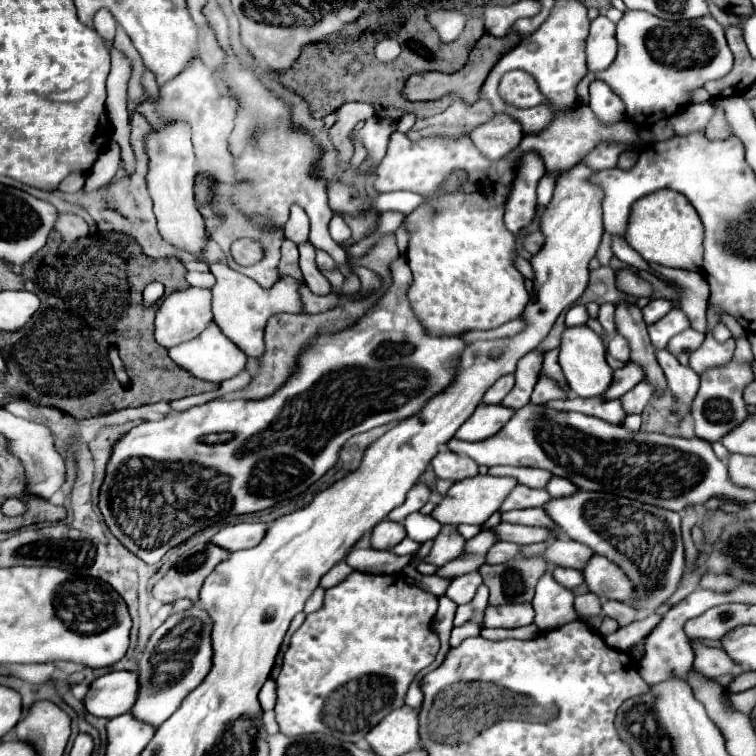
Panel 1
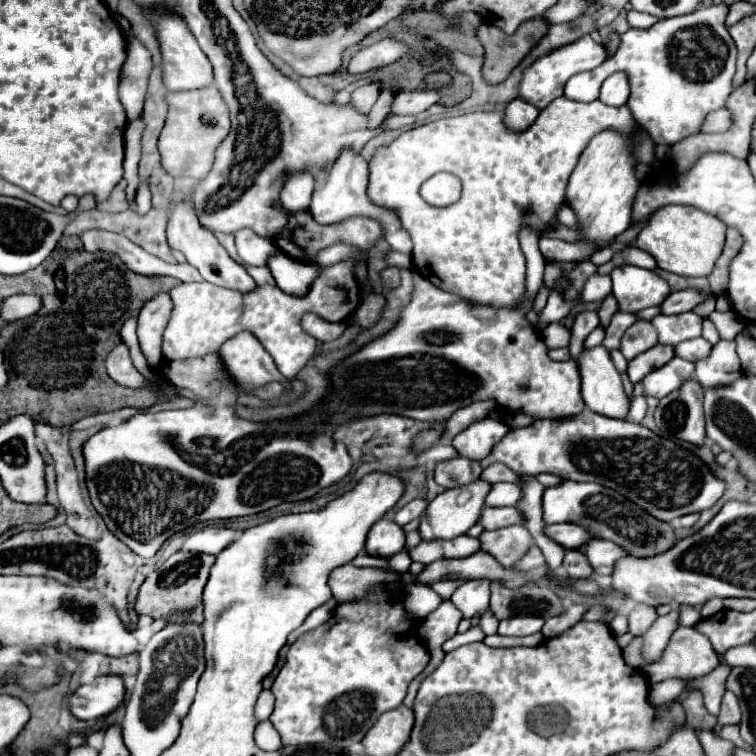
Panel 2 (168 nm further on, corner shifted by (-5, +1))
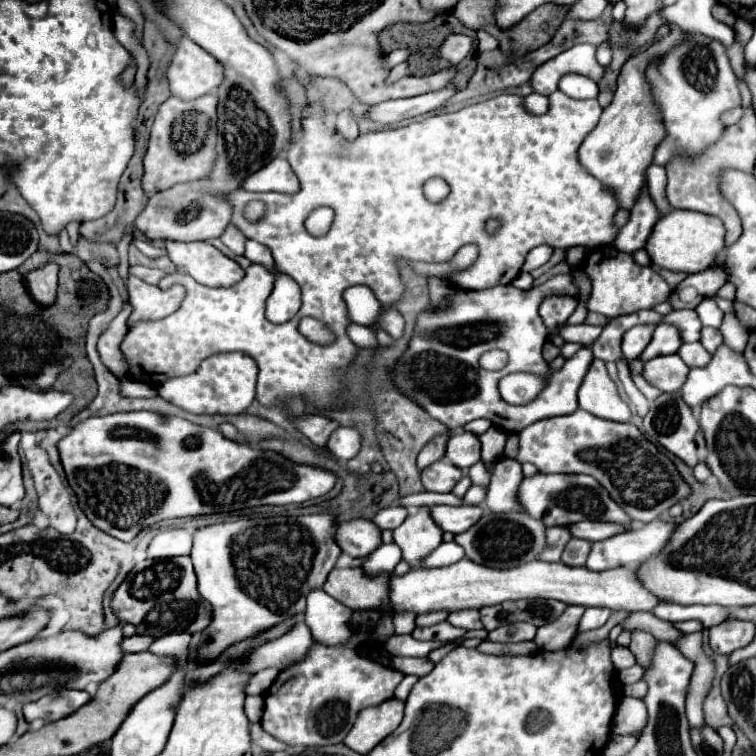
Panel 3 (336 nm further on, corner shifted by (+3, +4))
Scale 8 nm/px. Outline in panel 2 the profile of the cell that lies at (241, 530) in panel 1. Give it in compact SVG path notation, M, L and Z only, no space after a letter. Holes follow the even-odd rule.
M205 527L201 531L195 531L187 537L183 551L197 551L197 553L211 553L219 555L223 549L227 549L241 531L237 529L225 529L225 527Z

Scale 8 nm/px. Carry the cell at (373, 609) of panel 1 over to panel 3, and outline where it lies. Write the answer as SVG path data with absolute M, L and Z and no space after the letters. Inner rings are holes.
M353 634L351 642L343 646L315 644L303 662L279 672L265 694L263 730L289 746L331 746L343 742L359 710L393 698L397 684L403 680L401 672L359 654L357 646L369 640L371 634L365 634L365 638Z

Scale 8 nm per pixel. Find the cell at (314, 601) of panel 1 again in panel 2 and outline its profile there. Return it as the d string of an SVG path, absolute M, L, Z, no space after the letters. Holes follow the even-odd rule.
M329 599L325 605L313 609L313 611L309 613L309 617L305 619L305 623L303 623L295 633L291 633L289 643L293 643L301 633L305 633L305 631L309 631L309 629L315 629L319 627L319 625L329 621L329 617L333 615L333 609L335 609L335 607L337 607L337 601L335 601L335 599Z

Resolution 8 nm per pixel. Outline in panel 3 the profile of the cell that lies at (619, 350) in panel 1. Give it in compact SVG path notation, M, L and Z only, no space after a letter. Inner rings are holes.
M635 326L633 330L625 332L623 354L625 354L627 360L635 360L635 358L639 358L643 354L647 344L651 342L653 330L655 330L655 326Z

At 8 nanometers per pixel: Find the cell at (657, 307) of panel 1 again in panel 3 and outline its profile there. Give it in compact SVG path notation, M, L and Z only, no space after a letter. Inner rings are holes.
M717 264L707 268L705 272L687 276L669 296L669 302L675 310L679 308L695 308L703 298L713 298L717 290L727 282L727 270L725 264Z

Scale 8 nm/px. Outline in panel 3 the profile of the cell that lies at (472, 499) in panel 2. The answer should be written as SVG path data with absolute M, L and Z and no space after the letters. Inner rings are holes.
M421 506L393 530L393 542L401 548L403 560L409 566L421 566L421 562L441 544L441 538L443 530L431 522L427 506Z

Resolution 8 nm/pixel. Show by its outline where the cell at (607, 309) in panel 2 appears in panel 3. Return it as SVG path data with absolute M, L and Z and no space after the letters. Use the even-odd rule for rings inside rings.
M579 324L579 326L565 326L565 332L559 332L559 336L565 342L577 342L581 346L591 346L599 334L601 334L601 326L589 326L589 324Z

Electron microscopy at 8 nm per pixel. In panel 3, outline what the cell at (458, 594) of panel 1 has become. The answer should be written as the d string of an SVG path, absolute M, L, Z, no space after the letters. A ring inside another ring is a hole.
M465 610L465 612L459 612L459 614L449 614L447 622L451 626L463 628L463 630L479 630L479 628L483 628L483 624L479 620L479 612L475 612L475 610Z

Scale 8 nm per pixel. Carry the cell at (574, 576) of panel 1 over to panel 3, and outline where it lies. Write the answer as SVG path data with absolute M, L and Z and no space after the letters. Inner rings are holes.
M571 538L569 544L563 550L563 560L567 566L585 566L585 560L591 552L591 542L587 540L579 540L579 538Z

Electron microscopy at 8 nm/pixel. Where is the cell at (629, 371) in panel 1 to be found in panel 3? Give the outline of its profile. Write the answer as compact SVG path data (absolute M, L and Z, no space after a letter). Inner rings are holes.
M659 324L655 328L655 332L653 332L653 340L649 342L649 346L641 354L641 358L643 360L651 360L655 356L675 354L681 348L681 344L683 344L681 334L673 324Z

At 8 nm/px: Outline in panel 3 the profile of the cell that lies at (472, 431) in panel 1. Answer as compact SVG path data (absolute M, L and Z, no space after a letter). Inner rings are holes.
M455 432L447 440L445 458L451 464L455 464L457 468L469 468L469 466L473 466L475 462L481 460L479 452L481 452L481 444L479 444L479 438L475 434Z

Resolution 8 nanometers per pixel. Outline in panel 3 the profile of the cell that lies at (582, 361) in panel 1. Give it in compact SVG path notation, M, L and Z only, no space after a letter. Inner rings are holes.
M593 360L583 384L579 388L579 408L593 416L613 422L629 422L631 410L621 400L615 382L609 378L607 368L601 360Z

